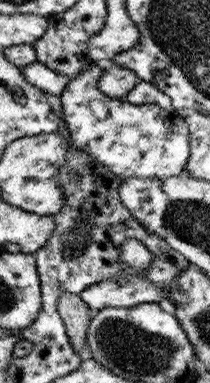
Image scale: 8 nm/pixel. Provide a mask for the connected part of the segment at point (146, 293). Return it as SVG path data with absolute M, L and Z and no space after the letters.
M127 239L122 243L120 250L122 274L114 280L96 283L91 286L80 294L82 300L91 308L98 310L107 307L130 308L141 306L142 303L156 303L160 304L167 312L175 312L176 304L174 304L174 300L170 300L168 292L165 289L158 288L158 285L149 279L149 271L152 270L154 261L152 251L140 239Z

